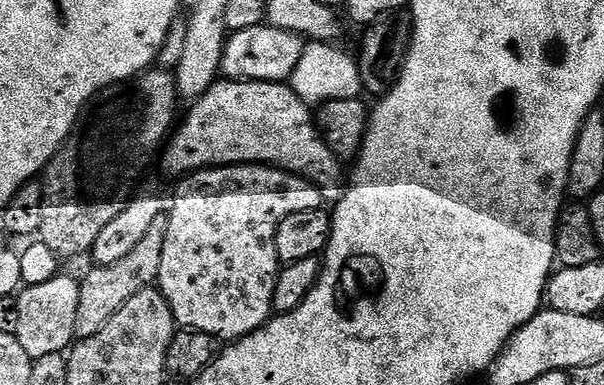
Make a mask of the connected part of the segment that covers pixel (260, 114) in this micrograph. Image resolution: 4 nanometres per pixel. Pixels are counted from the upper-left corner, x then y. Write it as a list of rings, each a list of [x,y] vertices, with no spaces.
[[[217,80],[200,98],[190,103],[191,111],[182,115],[177,129],[170,135],[163,154],[163,166],[171,174],[186,176],[196,170],[213,166],[242,166],[262,164],[278,166],[326,188],[339,178],[341,163],[337,155],[325,144],[319,132],[316,115],[308,103],[302,102],[287,82],[223,82]]]

